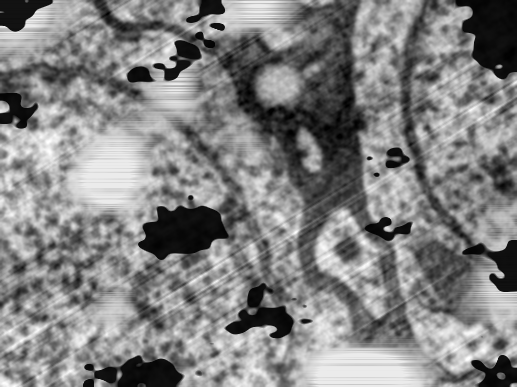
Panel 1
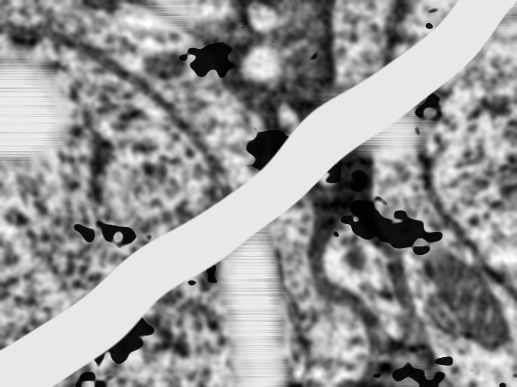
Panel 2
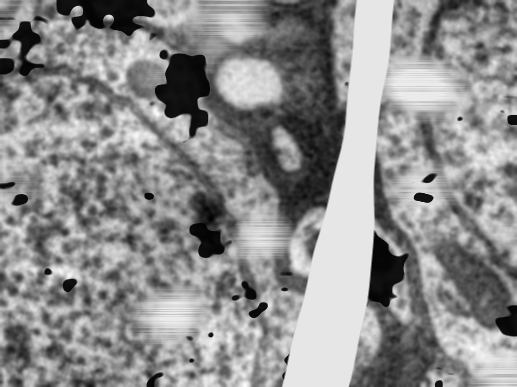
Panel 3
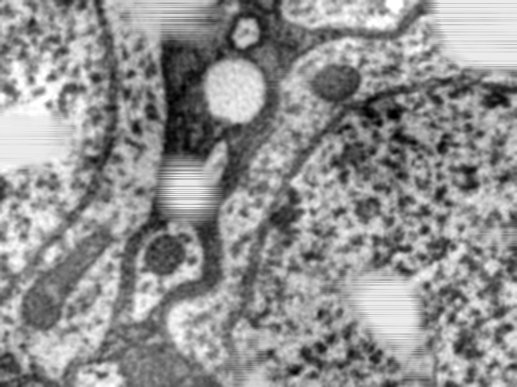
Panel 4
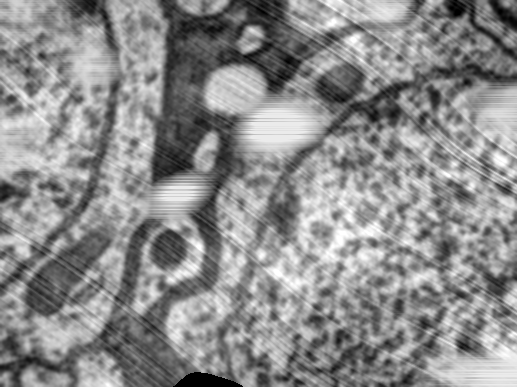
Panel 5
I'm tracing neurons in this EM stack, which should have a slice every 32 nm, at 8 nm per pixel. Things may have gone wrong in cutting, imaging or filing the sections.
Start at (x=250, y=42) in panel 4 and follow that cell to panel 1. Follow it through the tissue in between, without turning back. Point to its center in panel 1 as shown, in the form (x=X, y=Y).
(x=274, y=36)

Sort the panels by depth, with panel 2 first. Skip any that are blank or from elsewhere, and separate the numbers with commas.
2, 1, 3, 5, 4

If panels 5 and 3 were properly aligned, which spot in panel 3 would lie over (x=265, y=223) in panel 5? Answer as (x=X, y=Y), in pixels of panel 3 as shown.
(x=228, y=221)

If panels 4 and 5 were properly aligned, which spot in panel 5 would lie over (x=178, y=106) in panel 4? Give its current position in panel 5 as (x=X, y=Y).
(x=174, y=104)

